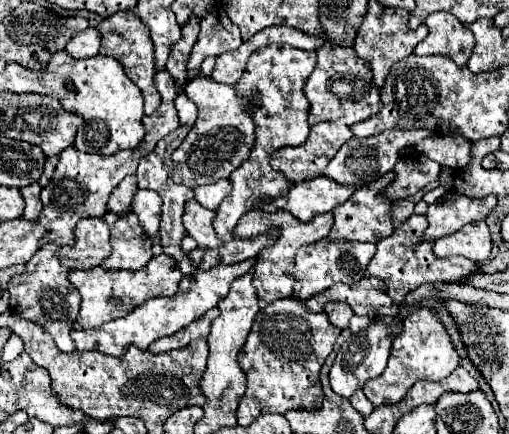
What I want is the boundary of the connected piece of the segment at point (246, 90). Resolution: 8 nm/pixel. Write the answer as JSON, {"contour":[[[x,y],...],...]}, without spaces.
{"contour":[[[268,45],[260,51],[252,53],[246,69],[236,83],[236,91],[240,97],[256,95],[252,109],[252,119],[256,125],[256,141],[254,149],[250,153],[248,161],[256,161],[263,174],[268,177],[268,171],[272,169],[269,163],[270,154],[280,147],[296,147],[302,145],[310,133],[310,127],[306,123],[308,119],[308,99],[304,99],[304,79],[314,71],[316,67],[316,51],[302,51],[288,45]]]}

